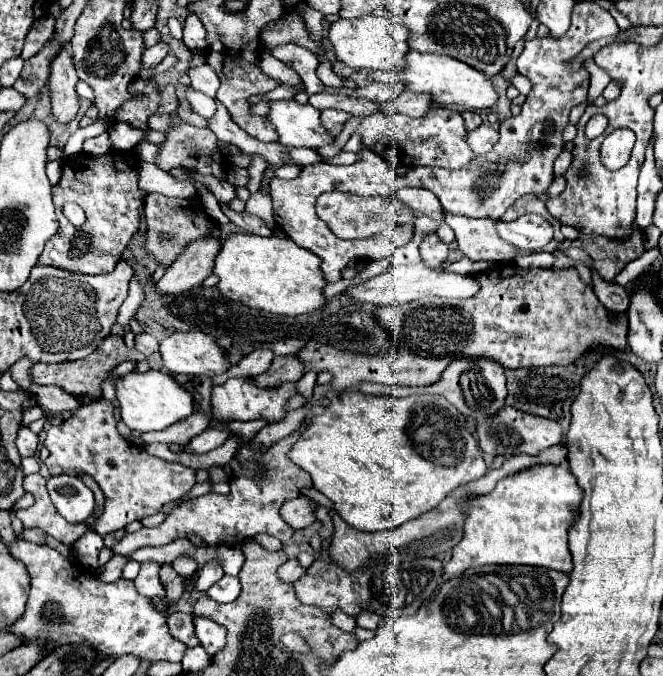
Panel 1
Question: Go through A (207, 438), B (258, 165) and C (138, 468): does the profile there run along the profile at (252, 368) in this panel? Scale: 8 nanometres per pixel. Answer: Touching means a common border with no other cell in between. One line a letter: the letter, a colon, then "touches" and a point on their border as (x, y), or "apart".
A: apart
B: apart
C: apart

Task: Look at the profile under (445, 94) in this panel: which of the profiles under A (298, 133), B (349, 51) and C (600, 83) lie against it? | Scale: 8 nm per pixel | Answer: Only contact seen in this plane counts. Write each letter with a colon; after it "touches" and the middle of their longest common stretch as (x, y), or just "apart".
A: apart
B: touches (393, 70)
C: apart

